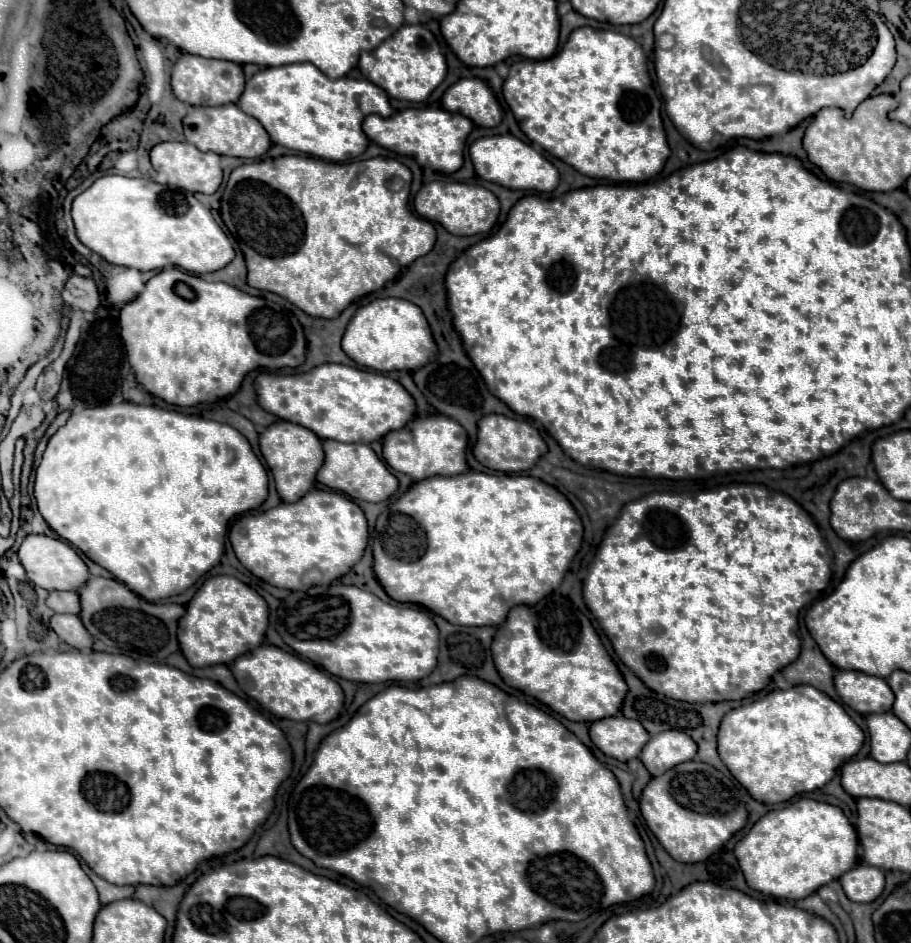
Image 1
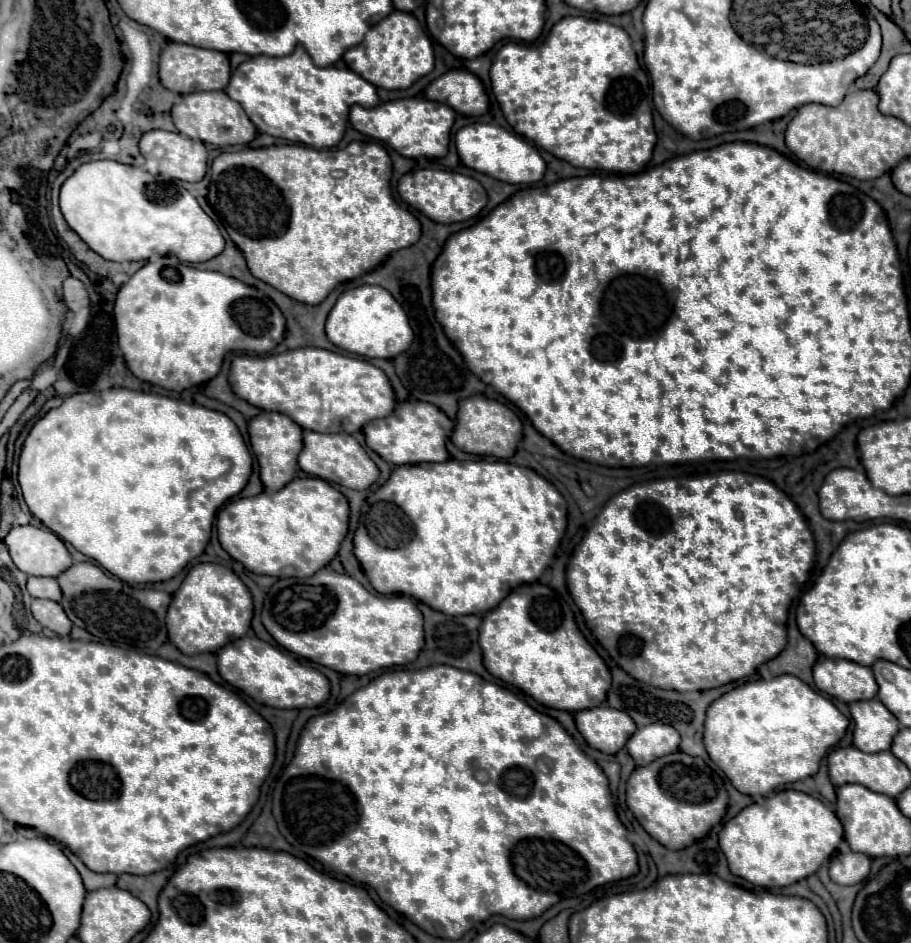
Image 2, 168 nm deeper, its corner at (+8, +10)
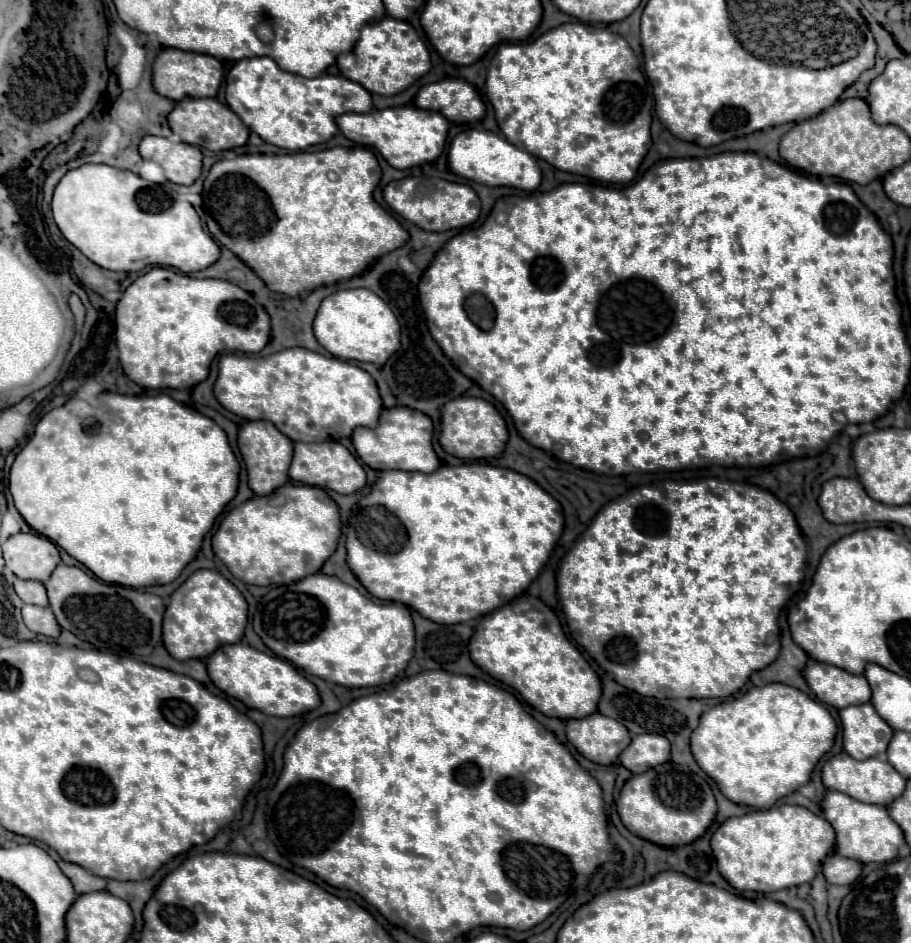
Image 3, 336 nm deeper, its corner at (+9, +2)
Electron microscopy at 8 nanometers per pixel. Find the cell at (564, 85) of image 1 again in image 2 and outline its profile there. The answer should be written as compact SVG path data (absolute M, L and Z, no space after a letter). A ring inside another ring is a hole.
M567 16L563 20L559 20L553 30L549 32L549 36L541 42L541 44L533 44L533 46L525 46L525 44L517 44L517 42L507 42L495 56L495 62L491 66L491 88L493 94L507 118L507 122L511 124L511 128L525 136L527 140L531 140L533 144L537 144L539 148L555 154L557 158L577 166L577 168L589 168L589 170L609 170L609 172L623 172L623 174L635 174L639 172L653 154L657 136L655 136L655 128L653 128L653 116L651 116L651 86L649 86L649 78L643 72L643 68L637 62L637 54L631 46L631 38L629 34L613 24L604 20L587 20L583 16Z

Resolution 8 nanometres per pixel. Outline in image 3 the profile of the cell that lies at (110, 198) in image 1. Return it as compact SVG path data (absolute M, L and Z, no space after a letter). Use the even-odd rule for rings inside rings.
M82 164L68 170L54 188L52 216L62 236L88 260L106 270L140 272L146 266L172 266L184 274L190 274L208 268L220 258L218 244L208 232L204 232L192 204L182 202L176 196L168 196L162 186L140 178L130 170L120 170L106 164Z

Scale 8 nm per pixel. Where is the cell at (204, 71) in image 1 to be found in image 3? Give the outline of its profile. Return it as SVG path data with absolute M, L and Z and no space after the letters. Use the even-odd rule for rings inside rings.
M164 48L152 66L152 84L154 90L160 96L166 96L170 100L184 100L184 98L208 98L216 96L218 88L222 84L224 68L222 62L208 54L196 54L196 52L184 52L176 48Z

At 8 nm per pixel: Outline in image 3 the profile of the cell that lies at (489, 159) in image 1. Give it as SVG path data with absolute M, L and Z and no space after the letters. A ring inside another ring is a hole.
M466 130L460 132L448 148L448 166L454 174L480 182L486 186L514 186L526 192L532 192L540 186L542 174L536 164L536 158L526 150L516 148L504 136L492 134L488 130Z

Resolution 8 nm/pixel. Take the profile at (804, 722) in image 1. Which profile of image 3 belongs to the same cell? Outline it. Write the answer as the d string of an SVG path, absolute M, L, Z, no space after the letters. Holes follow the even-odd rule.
M774 682L704 712L690 736L690 752L728 800L770 808L810 780L818 760L832 748L834 736L836 722L820 702Z

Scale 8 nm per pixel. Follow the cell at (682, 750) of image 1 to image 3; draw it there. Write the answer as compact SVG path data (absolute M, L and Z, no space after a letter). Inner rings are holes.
M640 734L620 754L620 764L632 774L646 772L670 760L670 742L658 734Z

